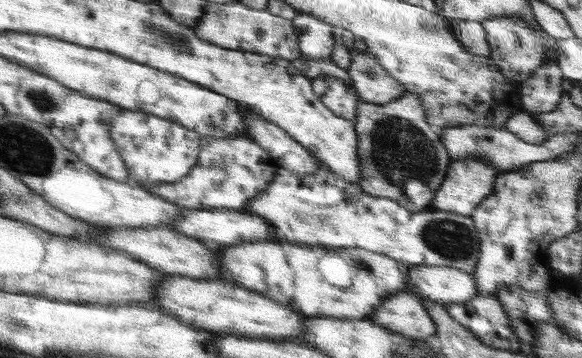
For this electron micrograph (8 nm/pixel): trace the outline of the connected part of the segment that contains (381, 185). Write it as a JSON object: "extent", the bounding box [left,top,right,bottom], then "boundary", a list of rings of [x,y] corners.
{"extent":[354,92,452,212],"boundary":[[[407,92],[385,104],[358,98],[354,124],[361,172],[359,188],[372,196],[393,199],[411,212],[427,209],[435,197],[435,191],[447,177],[452,161],[439,135],[425,121],[425,111],[419,97]]]}

